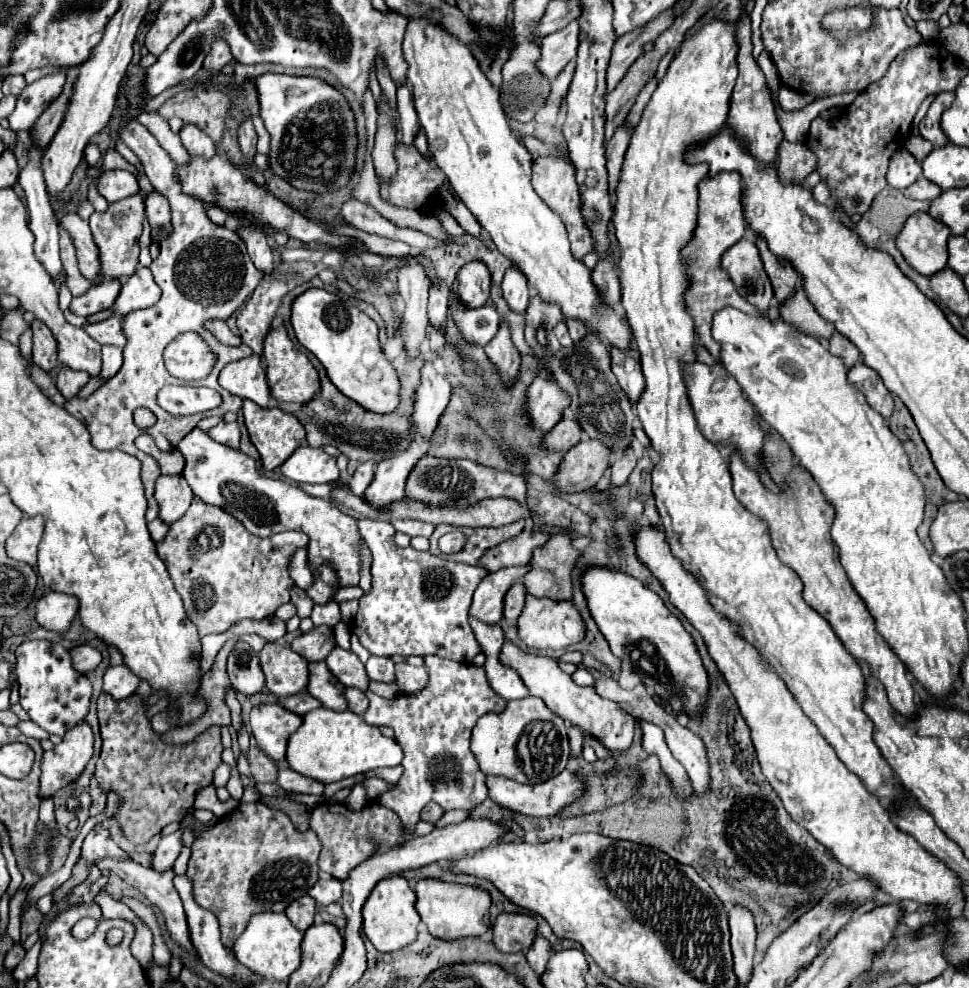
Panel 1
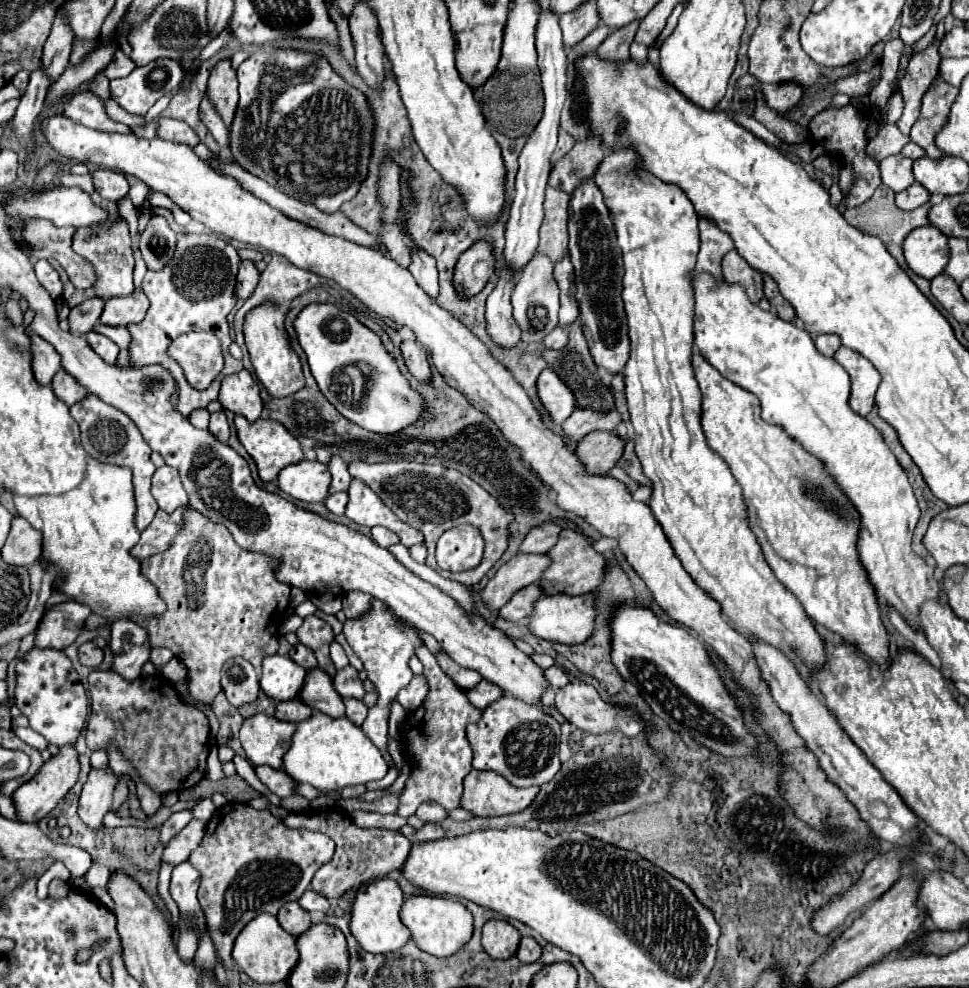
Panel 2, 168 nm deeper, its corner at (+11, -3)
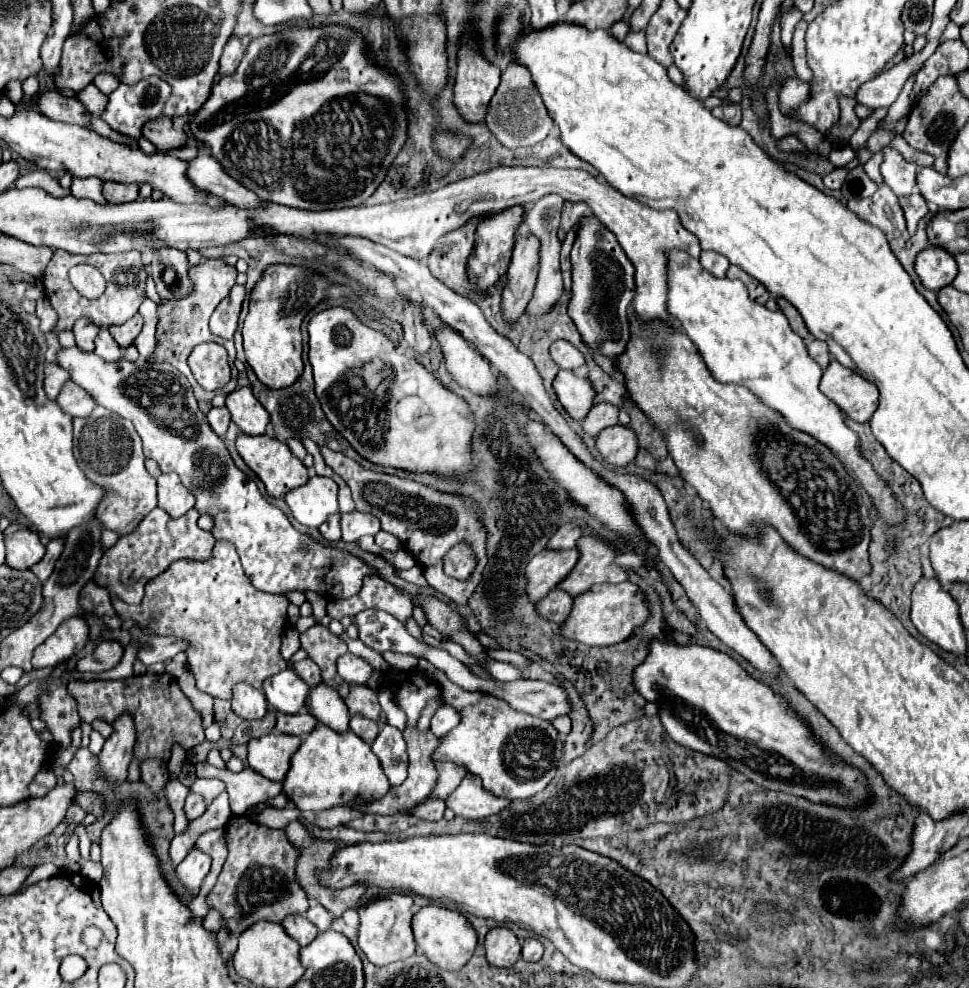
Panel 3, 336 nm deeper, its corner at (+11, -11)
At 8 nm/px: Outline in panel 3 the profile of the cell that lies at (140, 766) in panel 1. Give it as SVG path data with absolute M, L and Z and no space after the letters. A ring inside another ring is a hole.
M168 673L162 675L134 675L122 681L70 681L70 695L78 701L80 717L86 723L102 719L112 725L116 717L128 713L136 725L134 757L140 761L160 759L170 761L172 747L182 745L184 751L204 743L204 727L200 715L192 709L190 701L180 691L176 679Z

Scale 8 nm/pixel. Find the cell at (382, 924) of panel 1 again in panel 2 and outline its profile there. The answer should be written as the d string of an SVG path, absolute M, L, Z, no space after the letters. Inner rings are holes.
M376 879L358 891L352 907L350 931L368 953L380 955L380 953L398 951L410 941L410 929L400 921L402 903L404 903L404 893L394 879Z

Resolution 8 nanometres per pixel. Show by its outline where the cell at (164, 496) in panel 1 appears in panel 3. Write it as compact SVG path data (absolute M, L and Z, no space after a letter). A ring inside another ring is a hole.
M162 473L158 477L158 507L170 517L180 517L194 507L194 497L184 489L176 473Z

